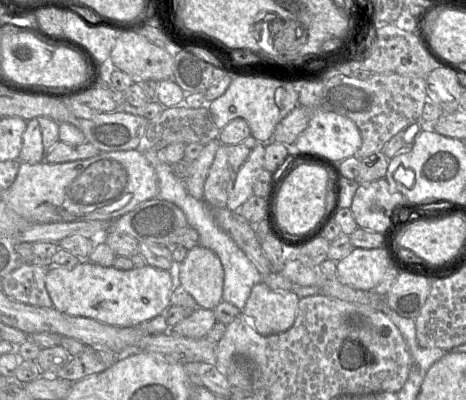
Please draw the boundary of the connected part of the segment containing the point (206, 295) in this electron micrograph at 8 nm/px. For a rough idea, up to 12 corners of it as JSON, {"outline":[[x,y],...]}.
{"outline":[[193,247],[174,272],[199,308],[222,301],[224,270]]}

